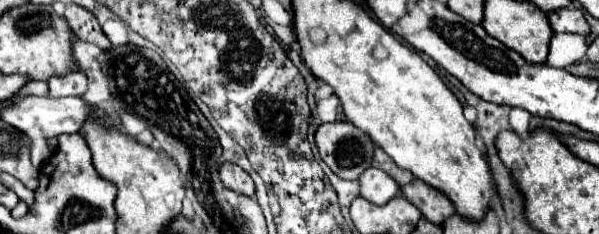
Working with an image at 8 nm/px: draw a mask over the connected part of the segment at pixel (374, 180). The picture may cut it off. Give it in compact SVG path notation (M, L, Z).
M368 168L358 178L358 182L360 182L360 196L376 206L386 204L398 194L398 186L394 186L394 182L390 182L390 176L382 174L382 170L378 168Z

